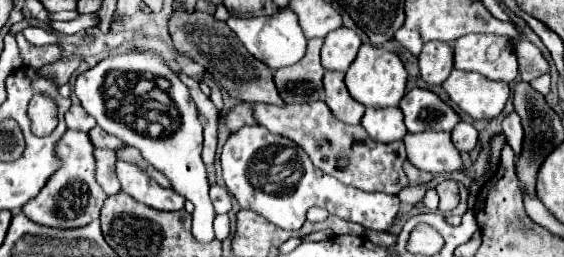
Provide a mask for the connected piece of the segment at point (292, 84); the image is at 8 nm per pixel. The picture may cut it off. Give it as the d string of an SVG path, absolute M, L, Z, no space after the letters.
M313 38L309 40L307 54L293 66L275 70L275 86L279 96L285 104L299 104L311 100L323 100L323 74L325 68L321 66L321 52L323 40Z

